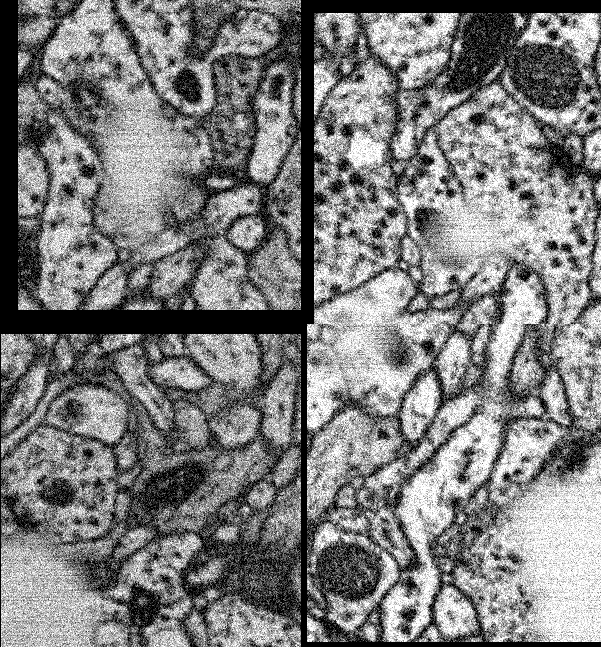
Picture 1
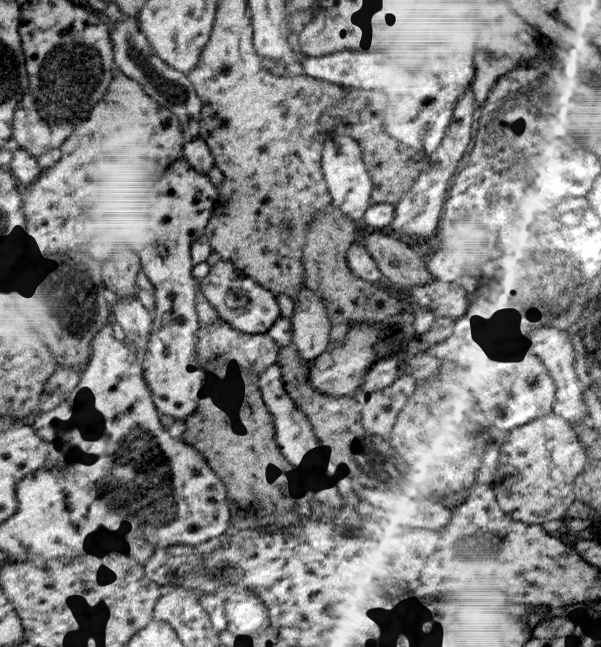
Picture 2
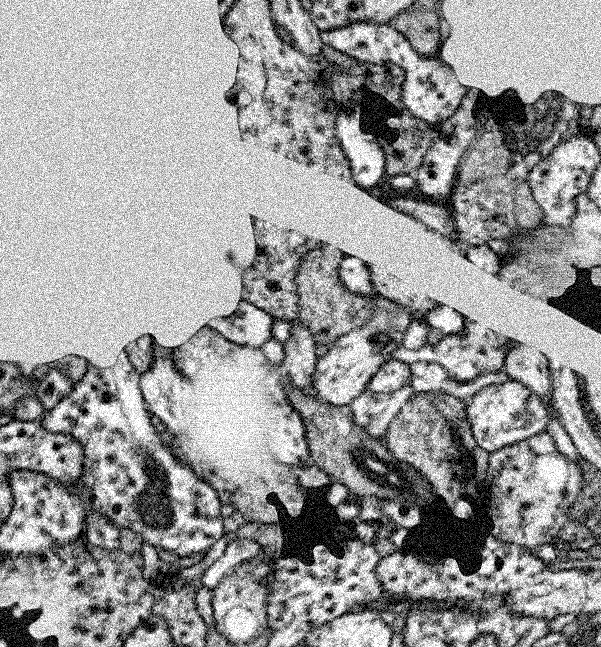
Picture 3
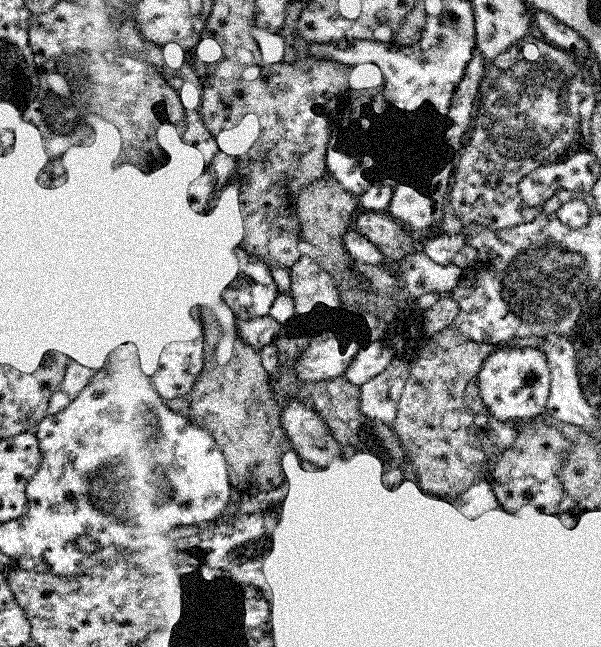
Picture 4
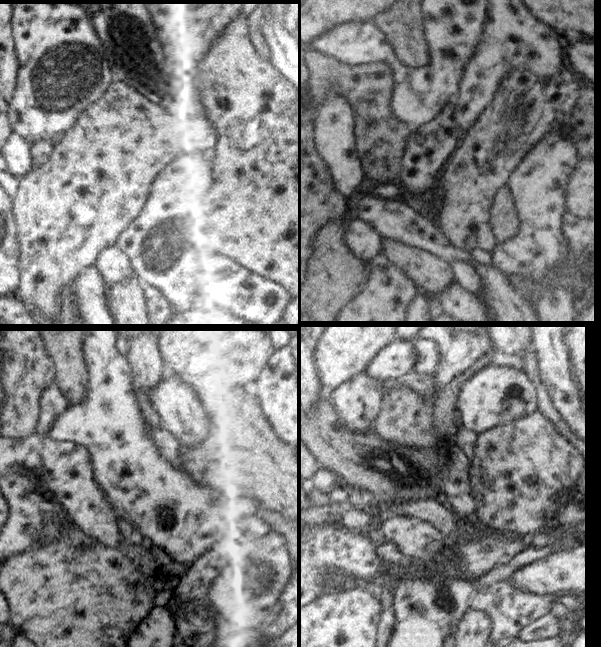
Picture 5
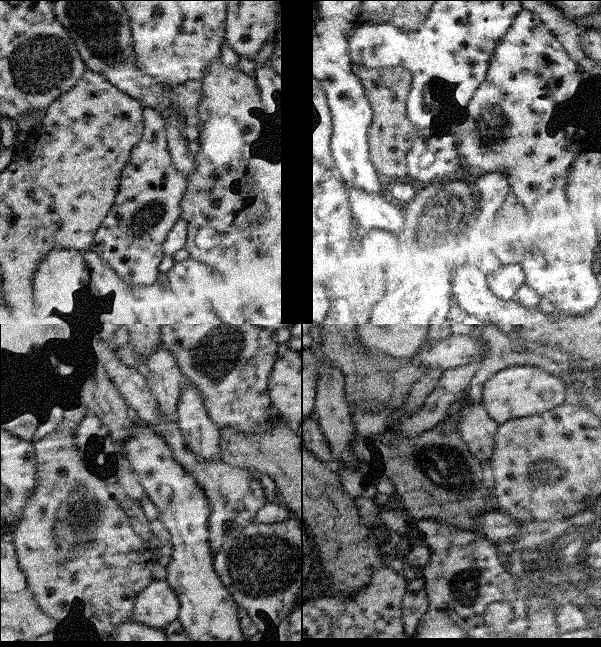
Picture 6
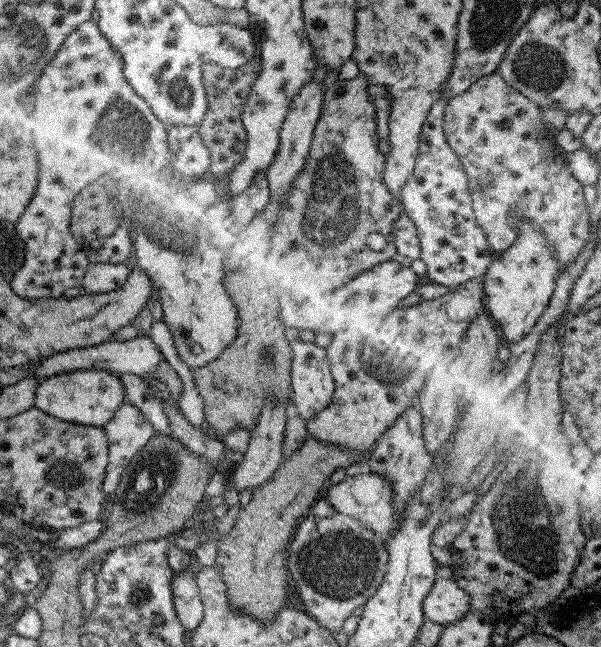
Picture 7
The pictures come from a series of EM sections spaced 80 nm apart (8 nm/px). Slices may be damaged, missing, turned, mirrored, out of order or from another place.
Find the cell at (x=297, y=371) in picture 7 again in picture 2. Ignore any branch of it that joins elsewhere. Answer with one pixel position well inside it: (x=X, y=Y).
(x=296, y=440)

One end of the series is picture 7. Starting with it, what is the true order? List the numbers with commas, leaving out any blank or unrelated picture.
7, 6, 1, 5, 3, 2, 4

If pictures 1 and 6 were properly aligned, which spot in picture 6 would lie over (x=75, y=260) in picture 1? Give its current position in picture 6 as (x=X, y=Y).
(x=561, y=272)

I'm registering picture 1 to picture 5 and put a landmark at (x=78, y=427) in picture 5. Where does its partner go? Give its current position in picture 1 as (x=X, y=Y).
(x=525, y=407)

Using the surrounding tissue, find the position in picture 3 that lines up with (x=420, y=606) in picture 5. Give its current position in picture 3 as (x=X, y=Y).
(x=430, y=622)

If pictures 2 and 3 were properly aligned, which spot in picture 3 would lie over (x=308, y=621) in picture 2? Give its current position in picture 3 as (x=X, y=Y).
(x=302, y=627)

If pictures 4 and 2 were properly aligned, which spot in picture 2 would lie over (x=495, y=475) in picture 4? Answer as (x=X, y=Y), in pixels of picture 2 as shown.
(x=499, y=477)

